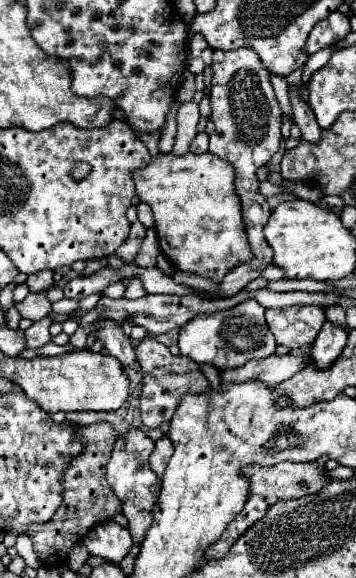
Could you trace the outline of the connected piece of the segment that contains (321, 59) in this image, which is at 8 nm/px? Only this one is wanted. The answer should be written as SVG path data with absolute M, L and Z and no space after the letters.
M334 45L334 47L324 47L322 51L316 51L314 55L308 57L308 61L306 61L306 65L304 65L304 83L308 83L308 79L310 79L310 75L312 75L314 71L322 69L322 67L328 63L328 59L330 59L330 55L332 55L334 51L336 51L336 45Z

